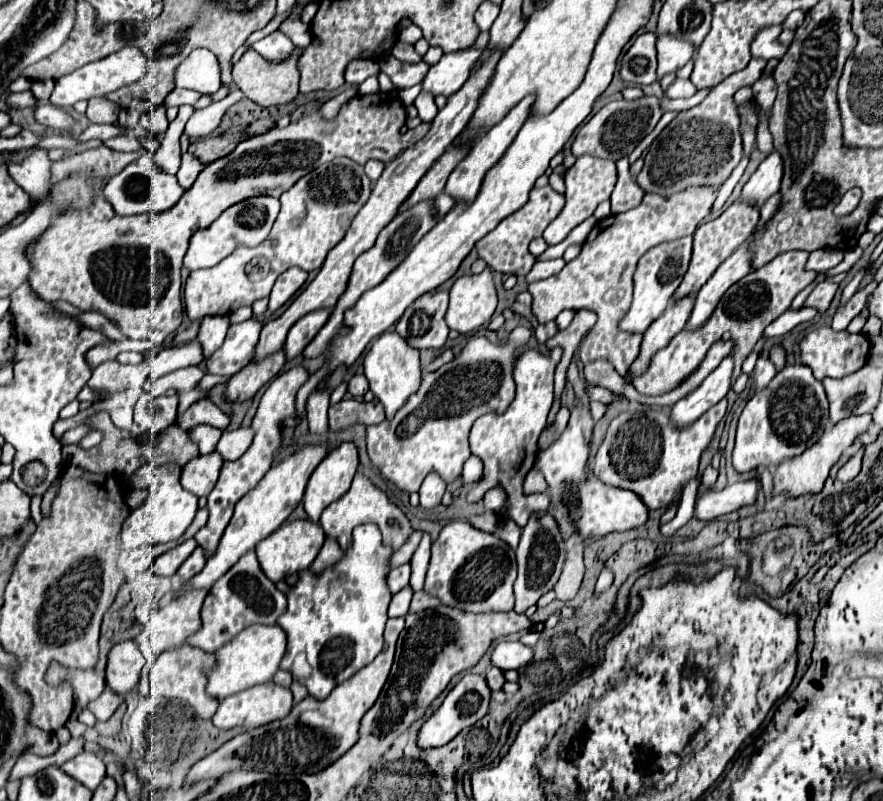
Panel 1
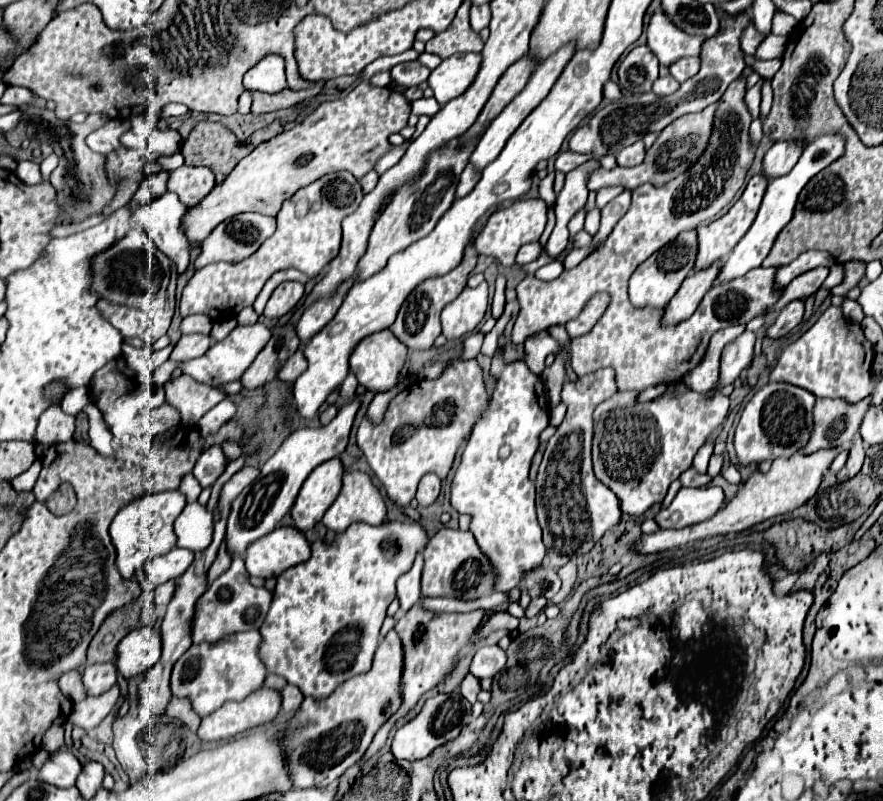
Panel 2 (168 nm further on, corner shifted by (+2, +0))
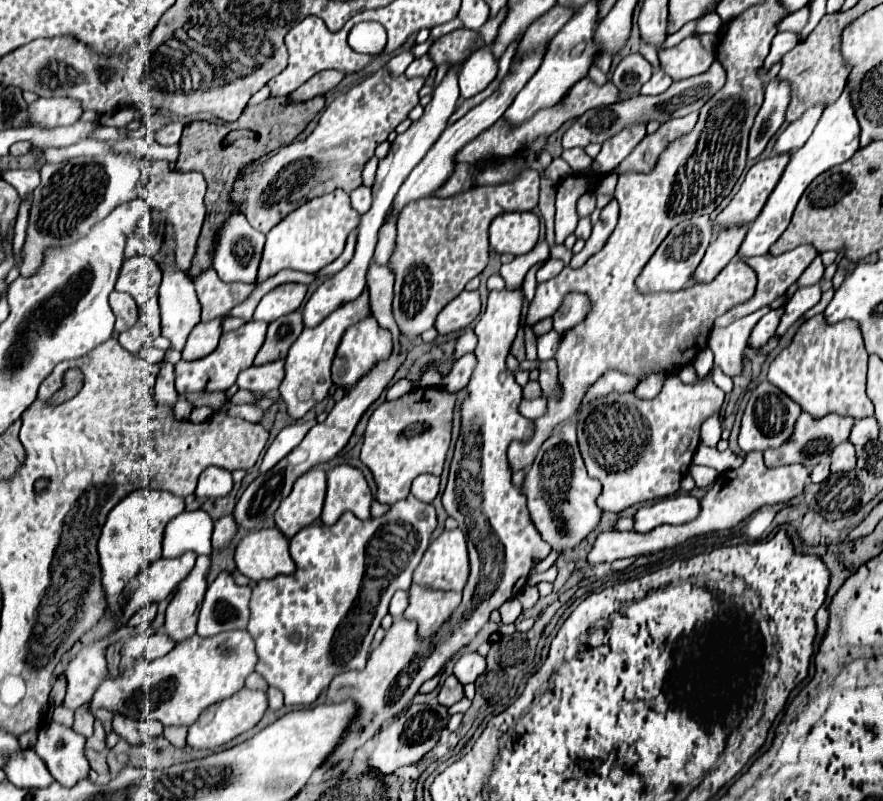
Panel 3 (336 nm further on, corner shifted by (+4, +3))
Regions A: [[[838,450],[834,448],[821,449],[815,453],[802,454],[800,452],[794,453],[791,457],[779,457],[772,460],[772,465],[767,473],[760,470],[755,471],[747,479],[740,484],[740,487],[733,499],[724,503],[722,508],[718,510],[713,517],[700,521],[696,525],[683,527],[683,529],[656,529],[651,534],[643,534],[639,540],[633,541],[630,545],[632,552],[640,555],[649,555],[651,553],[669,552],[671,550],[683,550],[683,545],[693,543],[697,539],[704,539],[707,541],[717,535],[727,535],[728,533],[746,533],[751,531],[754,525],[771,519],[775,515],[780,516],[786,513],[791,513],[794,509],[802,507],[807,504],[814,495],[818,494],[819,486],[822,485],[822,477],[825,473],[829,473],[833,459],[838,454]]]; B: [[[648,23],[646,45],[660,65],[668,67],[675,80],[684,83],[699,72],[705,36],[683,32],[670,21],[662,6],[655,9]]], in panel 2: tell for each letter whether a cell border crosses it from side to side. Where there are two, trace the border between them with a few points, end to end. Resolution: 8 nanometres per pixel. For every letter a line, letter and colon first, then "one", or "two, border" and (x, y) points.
A: one
B: two, border (699, 56), (681, 56), (668, 67)

